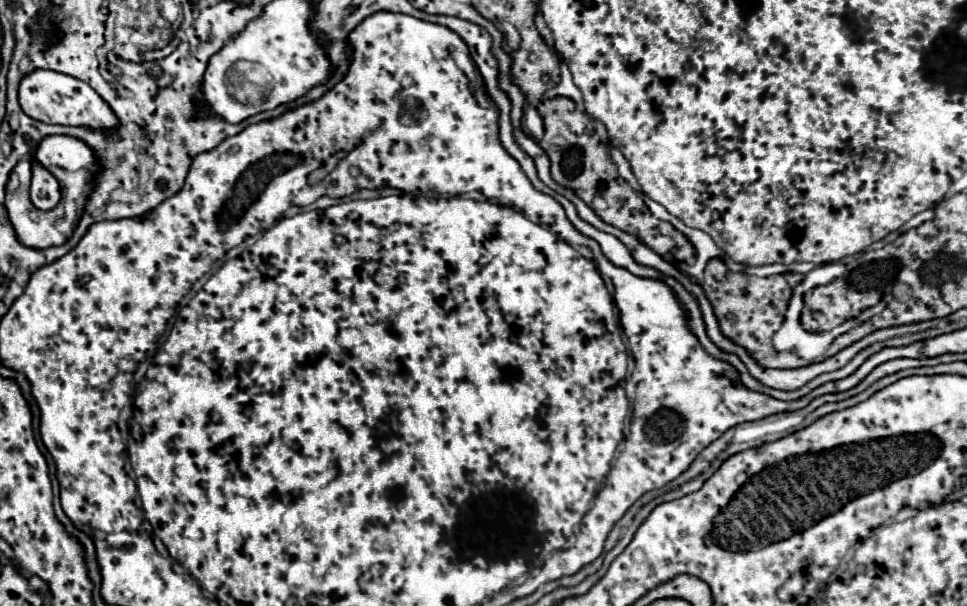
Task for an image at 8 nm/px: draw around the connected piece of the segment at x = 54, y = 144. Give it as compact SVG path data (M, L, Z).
M46 136L34 150L34 158L44 168L60 166L66 170L92 170L96 166L92 150L72 136Z

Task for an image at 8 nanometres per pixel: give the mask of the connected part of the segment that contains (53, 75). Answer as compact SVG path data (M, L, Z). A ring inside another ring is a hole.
M34 70L32 74L24 76L24 80L20 82L20 106L30 118L46 124L86 126L90 130L110 132L114 132L120 126L112 108L86 82L52 70Z

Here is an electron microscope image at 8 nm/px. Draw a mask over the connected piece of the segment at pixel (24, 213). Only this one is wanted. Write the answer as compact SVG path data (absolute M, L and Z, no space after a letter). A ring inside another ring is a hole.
M22 160L16 164L14 172L20 178L20 188L6 198L6 210L8 218L12 222L12 228L16 232L16 238L20 244L36 250L44 250L50 246L60 246L66 242L66 236L54 228L54 220L62 216L62 208L56 210L36 210L30 202L30 160ZM36 212L36 218L30 214Z

